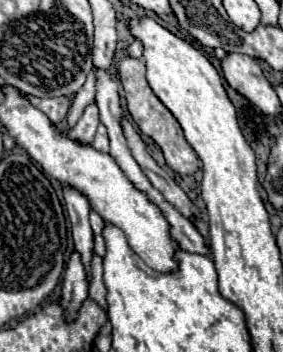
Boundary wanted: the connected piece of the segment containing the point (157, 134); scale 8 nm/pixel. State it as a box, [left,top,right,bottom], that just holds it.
[118,57,198,175]

